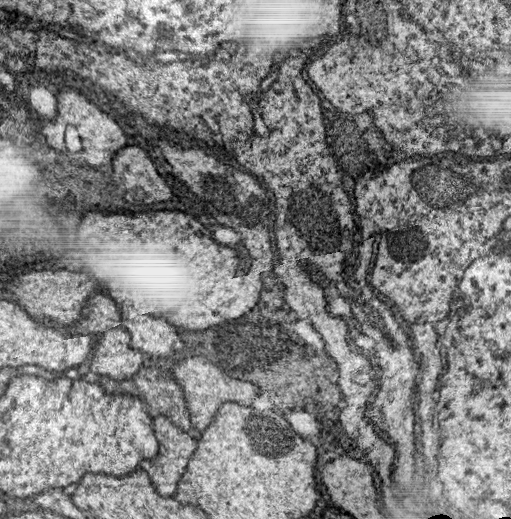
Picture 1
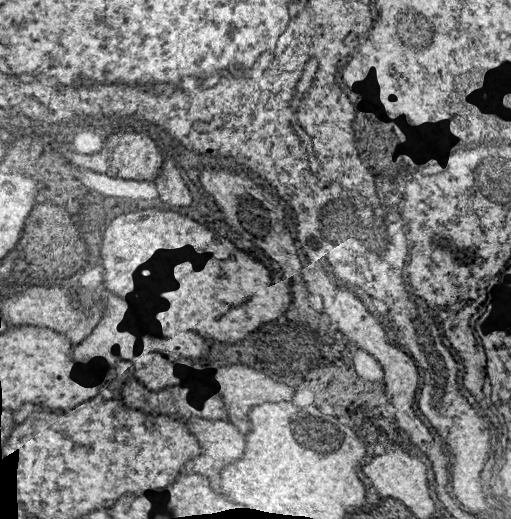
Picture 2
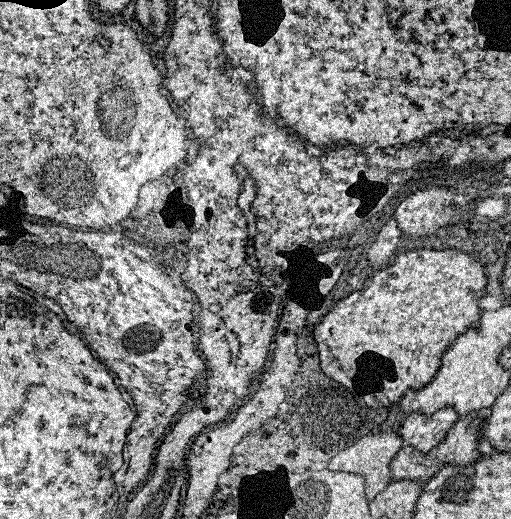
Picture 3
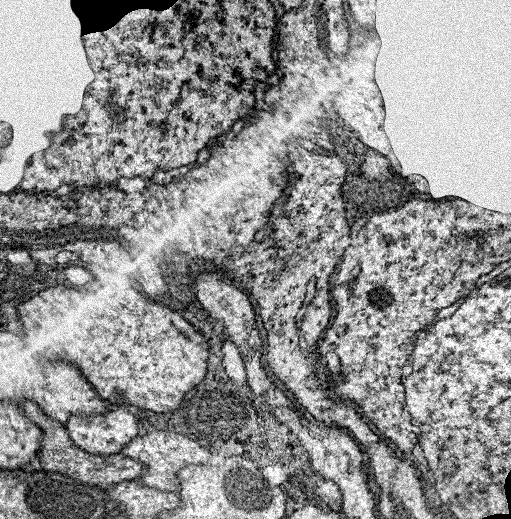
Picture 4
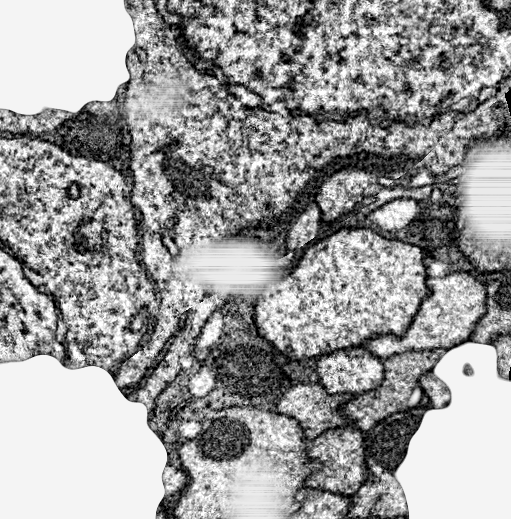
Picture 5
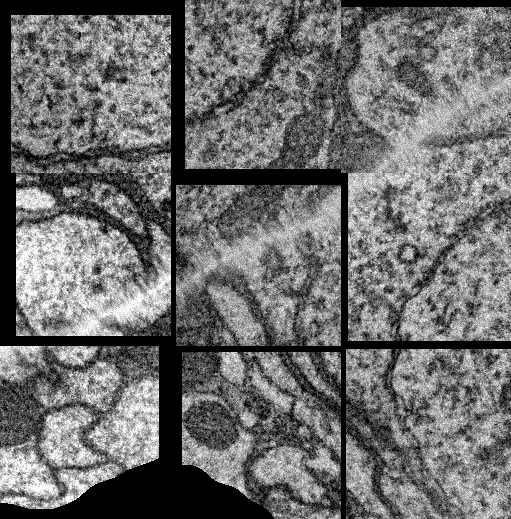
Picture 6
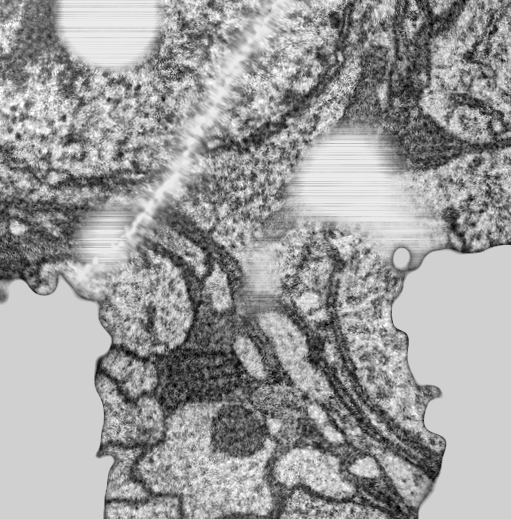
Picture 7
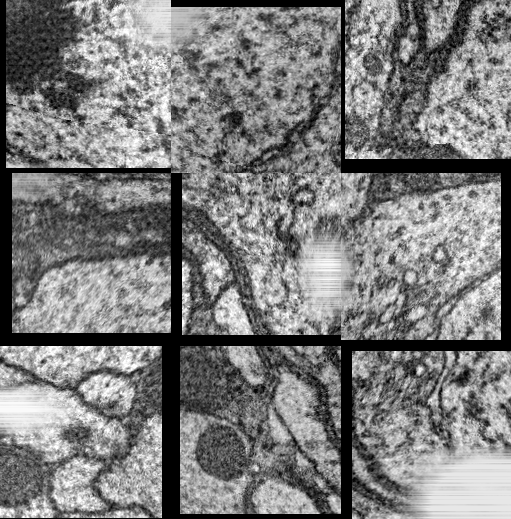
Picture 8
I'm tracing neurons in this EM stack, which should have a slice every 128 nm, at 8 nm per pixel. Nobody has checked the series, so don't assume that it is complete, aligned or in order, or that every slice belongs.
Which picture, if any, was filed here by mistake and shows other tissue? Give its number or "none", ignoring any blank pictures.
none

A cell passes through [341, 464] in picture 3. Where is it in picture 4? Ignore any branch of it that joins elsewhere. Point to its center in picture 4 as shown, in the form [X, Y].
[164, 453]

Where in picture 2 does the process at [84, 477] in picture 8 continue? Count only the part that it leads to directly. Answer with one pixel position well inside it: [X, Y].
[222, 443]

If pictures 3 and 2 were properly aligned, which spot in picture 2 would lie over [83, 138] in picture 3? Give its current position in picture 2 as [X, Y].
[459, 58]

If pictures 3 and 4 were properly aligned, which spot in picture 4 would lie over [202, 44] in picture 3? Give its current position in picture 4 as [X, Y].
[283, 47]

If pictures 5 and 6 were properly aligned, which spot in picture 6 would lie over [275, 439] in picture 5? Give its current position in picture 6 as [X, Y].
[145, 412]

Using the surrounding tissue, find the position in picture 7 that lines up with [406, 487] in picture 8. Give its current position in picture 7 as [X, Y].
[415, 448]

